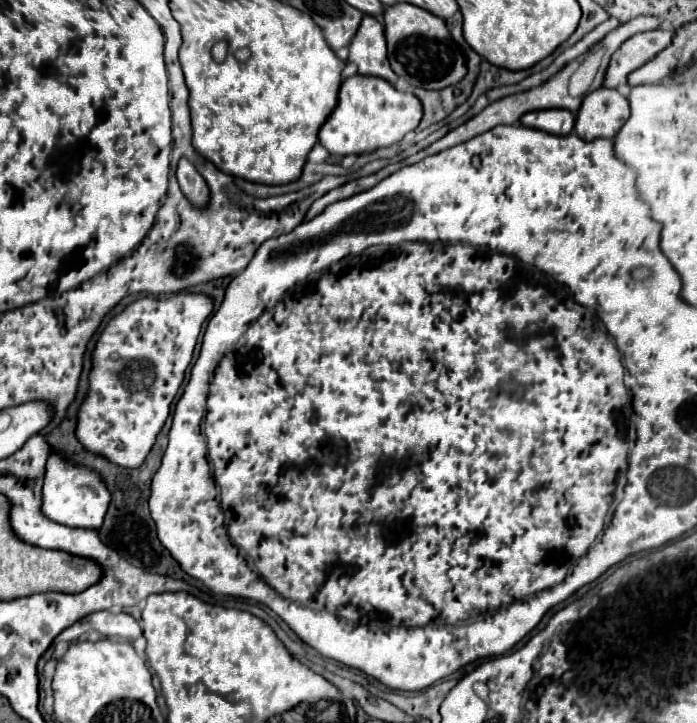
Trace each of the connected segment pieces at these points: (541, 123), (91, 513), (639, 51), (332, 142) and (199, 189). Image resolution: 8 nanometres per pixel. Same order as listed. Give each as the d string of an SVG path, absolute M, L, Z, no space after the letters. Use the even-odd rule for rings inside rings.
M566 109L530 111L524 117L520 117L520 123L526 127L554 133L554 135L568 135L574 129L574 113Z
M48 457L42 485L42 513L50 521L76 529L100 529L106 509L108 489L100 485L100 477L96 477L96 473L88 473L88 469L80 469L78 465L64 465L64 461L56 461L56 457Z
M654 29L654 31L646 31L624 41L620 49L612 55L602 85L608 89L618 89L626 85L628 75L634 69L648 63L652 57L656 57L662 49L666 49L672 37L674 37L674 31Z
M354 75L348 77L338 95L338 105L322 125L318 139L332 155L360 155L398 143L408 131L414 131L422 119L420 99L412 93L394 89L382 77Z
M180 159L176 177L184 195L190 201L196 201L196 205L204 205L204 201L208 201L208 187L204 185L204 179L188 159Z

